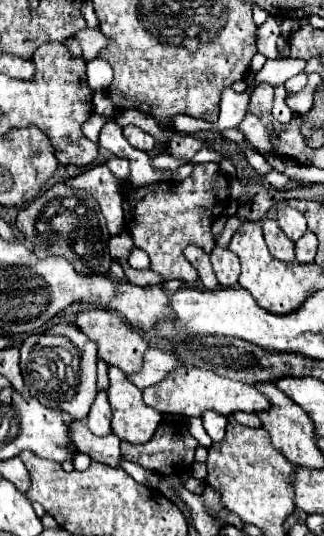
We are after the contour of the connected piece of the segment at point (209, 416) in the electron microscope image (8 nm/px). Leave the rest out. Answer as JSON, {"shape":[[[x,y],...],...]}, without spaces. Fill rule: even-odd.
{"shape":[[[205,411],[203,413],[203,427],[207,431],[207,435],[213,439],[213,441],[221,441],[223,435],[225,435],[225,427],[227,427],[227,417],[215,413],[215,411]]]}

